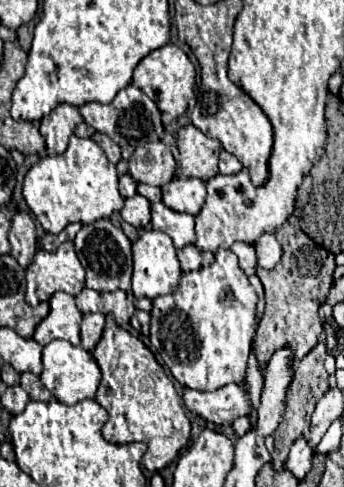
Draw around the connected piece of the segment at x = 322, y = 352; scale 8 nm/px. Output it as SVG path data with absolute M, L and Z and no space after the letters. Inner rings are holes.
M320 340L296 366L294 366L294 380L288 388L288 396L286 396L286 412L284 412L284 420L278 426L278 430L274 432L274 440L276 440L276 450L272 454L272 464L276 470L284 468L286 456L290 452L290 446L296 438L306 438L308 436L308 428L310 428L310 414L314 412L318 400L324 396L324 392L328 390L326 386L326 370L324 370L324 358L326 358L326 342Z

